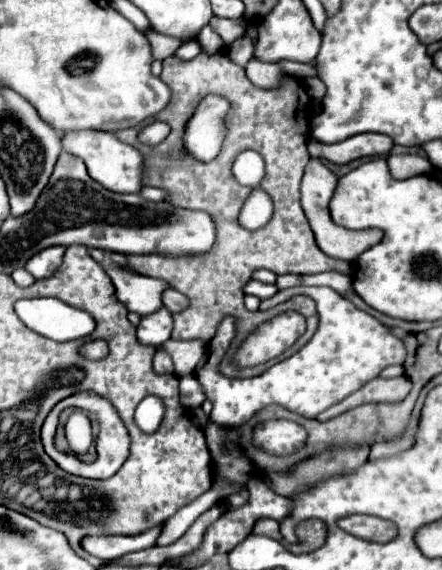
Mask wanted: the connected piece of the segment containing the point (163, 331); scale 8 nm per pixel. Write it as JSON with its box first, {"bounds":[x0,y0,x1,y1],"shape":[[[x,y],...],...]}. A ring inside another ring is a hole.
{"bounds":[138,307,172,345],"shape":[[[160,307],[158,311],[154,311],[152,315],[142,317],[140,325],[138,325],[138,339],[144,345],[162,345],[170,339],[172,333],[172,313],[166,307]]]}

